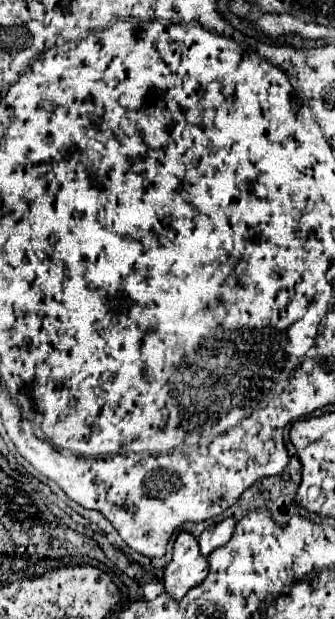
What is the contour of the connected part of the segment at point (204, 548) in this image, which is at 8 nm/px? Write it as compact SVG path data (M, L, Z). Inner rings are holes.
M230 517L230 519L220 521L218 525L214 525L214 527L206 529L206 531L200 535L200 539L198 539L202 557L208 557L214 549L218 549L218 547L226 545L226 543L230 541L232 533L234 533L234 525L236 525L236 521Z

